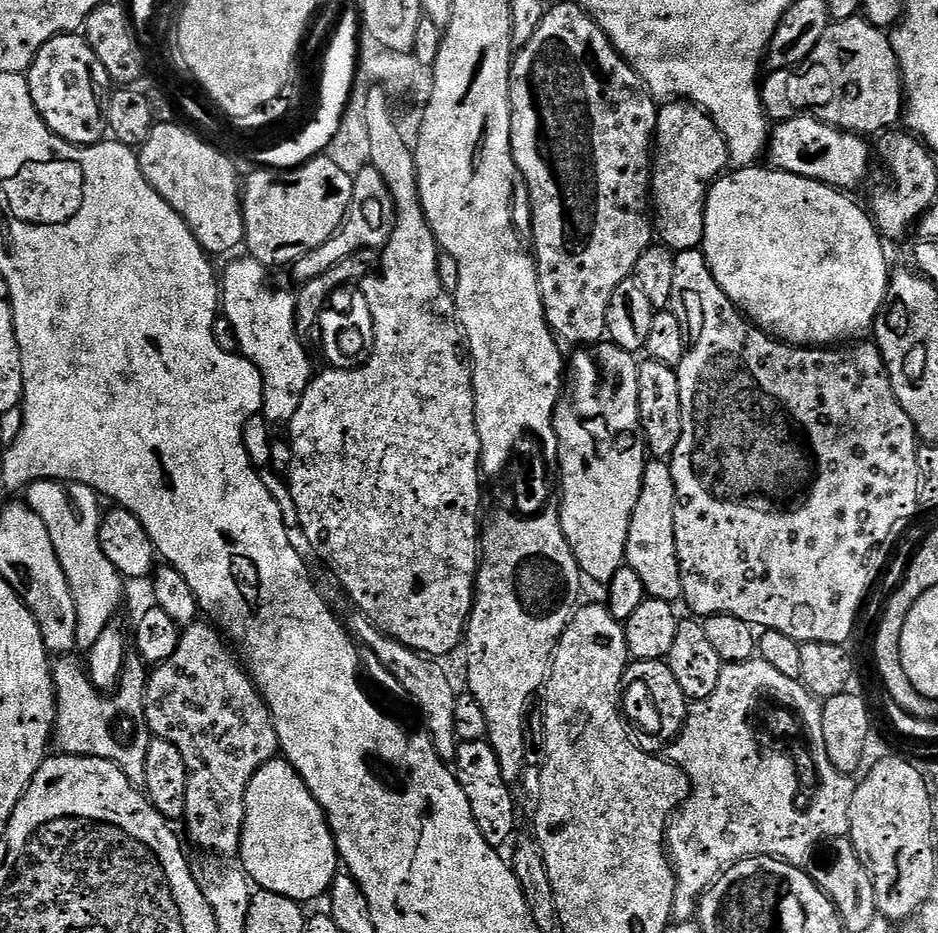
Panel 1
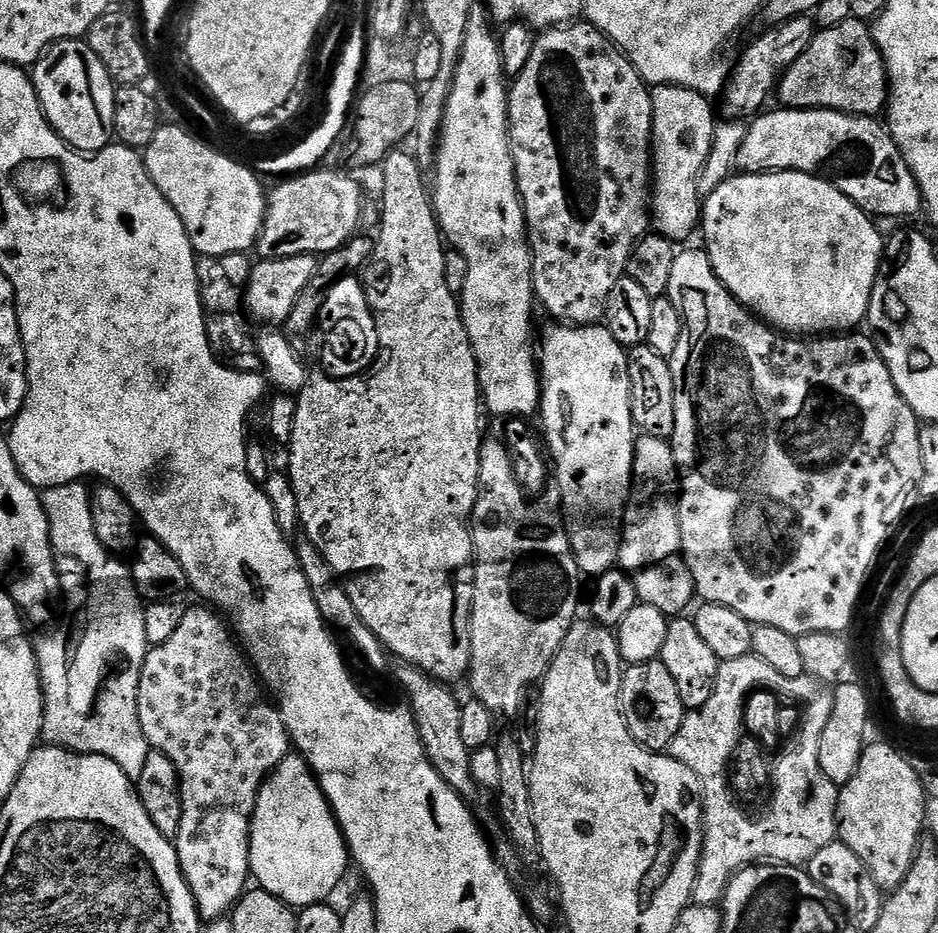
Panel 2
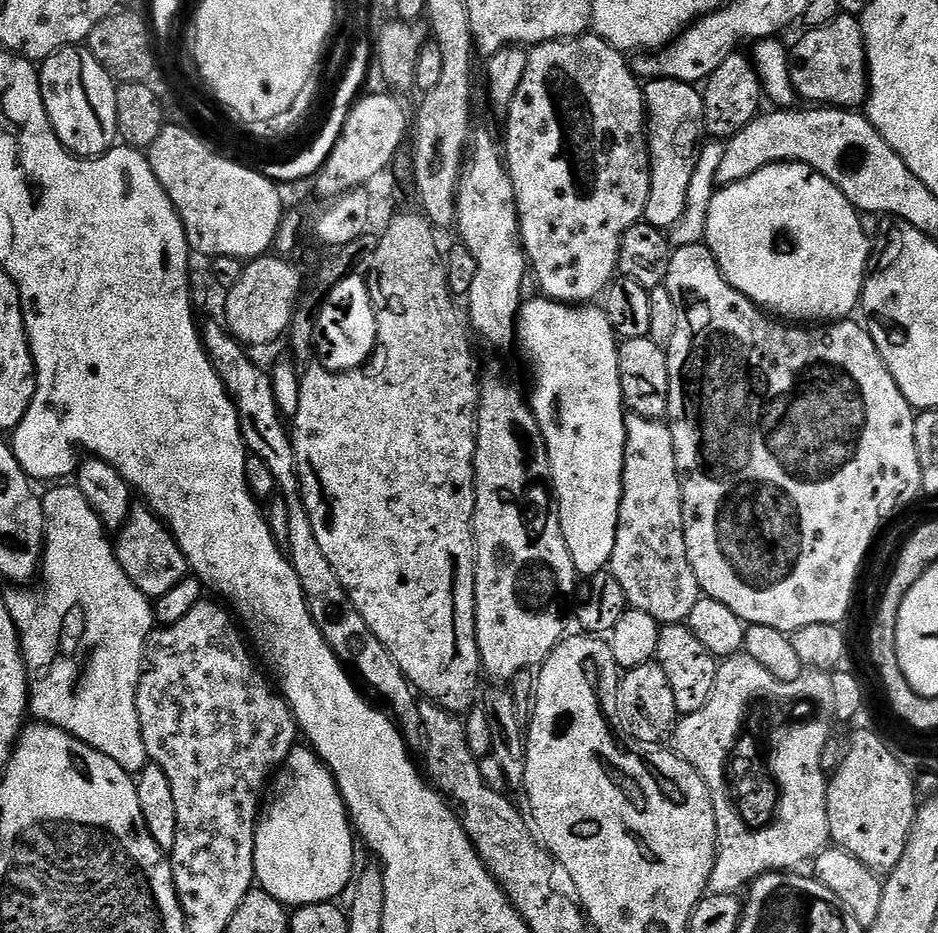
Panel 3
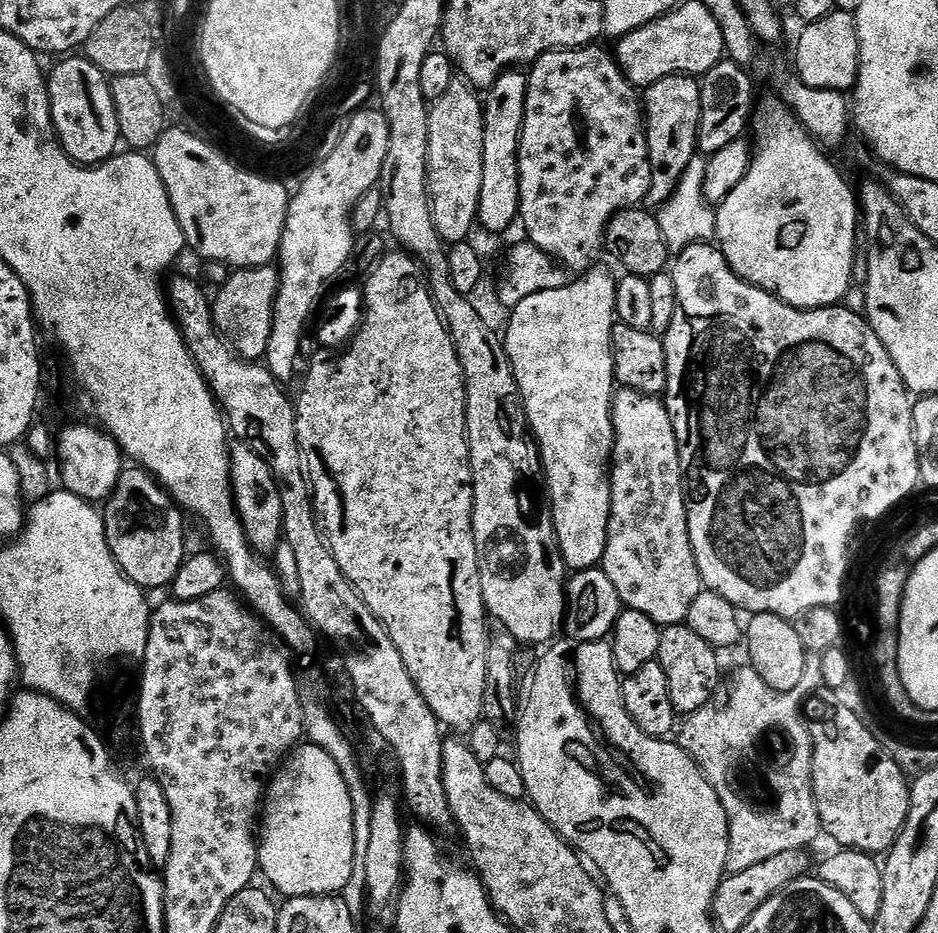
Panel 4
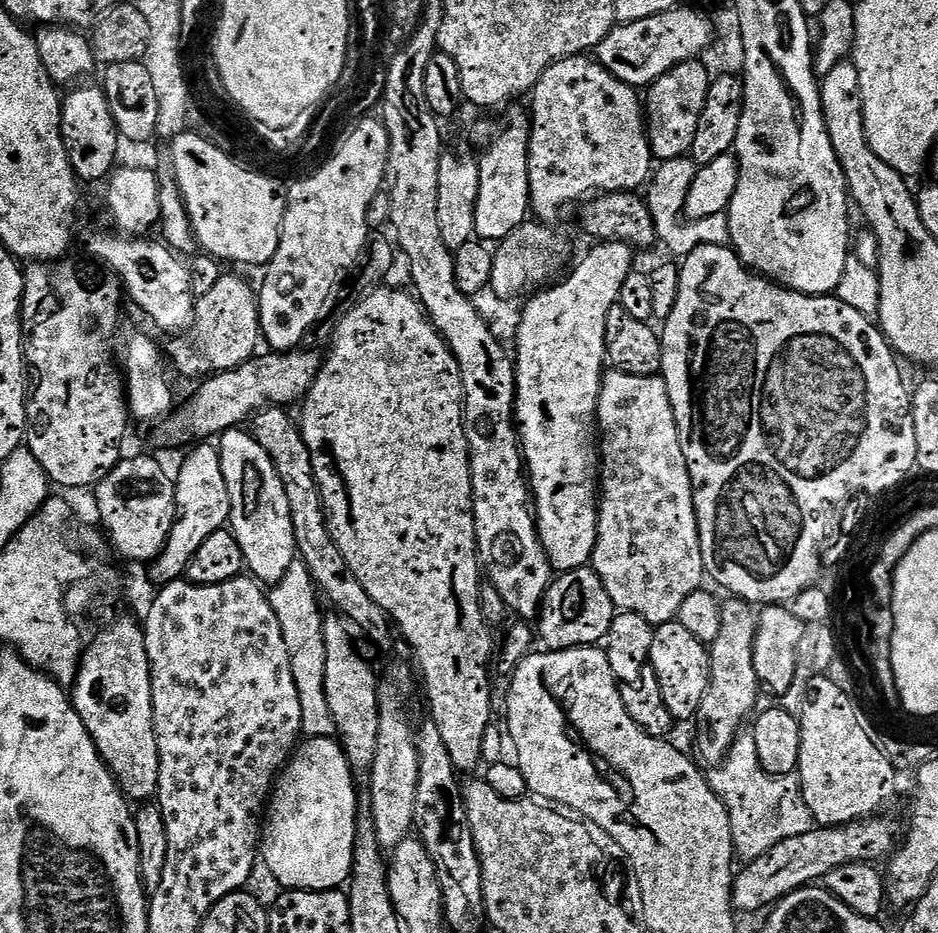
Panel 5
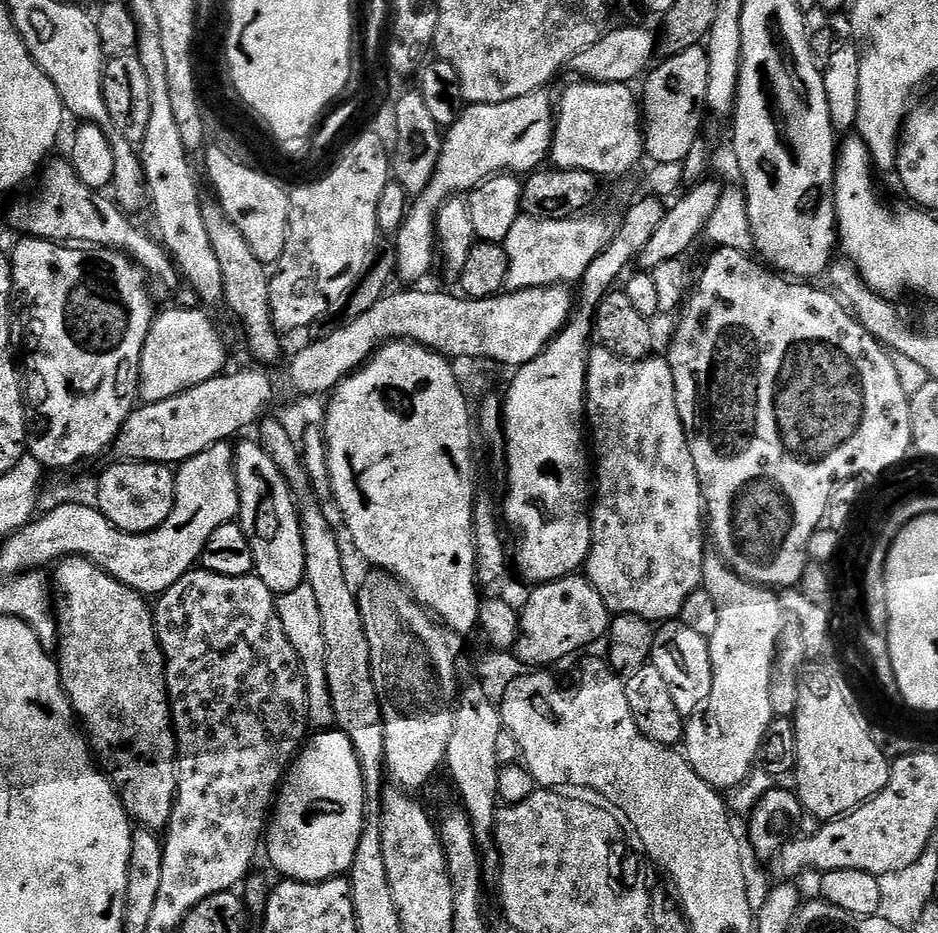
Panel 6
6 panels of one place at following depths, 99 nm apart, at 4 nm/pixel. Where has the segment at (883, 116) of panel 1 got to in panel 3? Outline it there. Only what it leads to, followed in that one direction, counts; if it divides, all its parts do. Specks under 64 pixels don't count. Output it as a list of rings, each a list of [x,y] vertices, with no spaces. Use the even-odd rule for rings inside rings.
[[[839,14],[828,25],[809,28],[790,52],[792,85],[801,101],[856,110],[868,99],[868,55],[864,32],[855,16]]]

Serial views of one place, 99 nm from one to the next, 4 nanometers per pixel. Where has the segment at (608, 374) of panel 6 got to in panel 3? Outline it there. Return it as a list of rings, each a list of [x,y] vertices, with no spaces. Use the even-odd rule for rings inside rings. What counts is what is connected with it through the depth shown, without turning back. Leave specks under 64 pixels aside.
[[[629,415],[625,419],[626,450],[622,470],[622,496],[618,510],[618,534],[610,571],[618,578],[618,586],[626,594],[629,605],[654,618],[657,624],[679,624],[687,621],[690,610],[702,599],[700,583],[686,554],[684,537],[684,503],[680,497],[680,475],[676,469],[676,455],[672,430],[667,423]]]

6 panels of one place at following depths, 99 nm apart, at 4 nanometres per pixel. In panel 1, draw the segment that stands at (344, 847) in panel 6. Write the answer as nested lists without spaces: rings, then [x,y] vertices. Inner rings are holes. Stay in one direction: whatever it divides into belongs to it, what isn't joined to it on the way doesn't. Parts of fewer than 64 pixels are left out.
[[[283,758],[265,762],[248,784],[244,795],[244,833],[240,839],[238,860],[257,889],[301,902],[316,900],[323,892],[325,895],[338,875],[336,839],[328,828],[328,820],[304,779]]]

